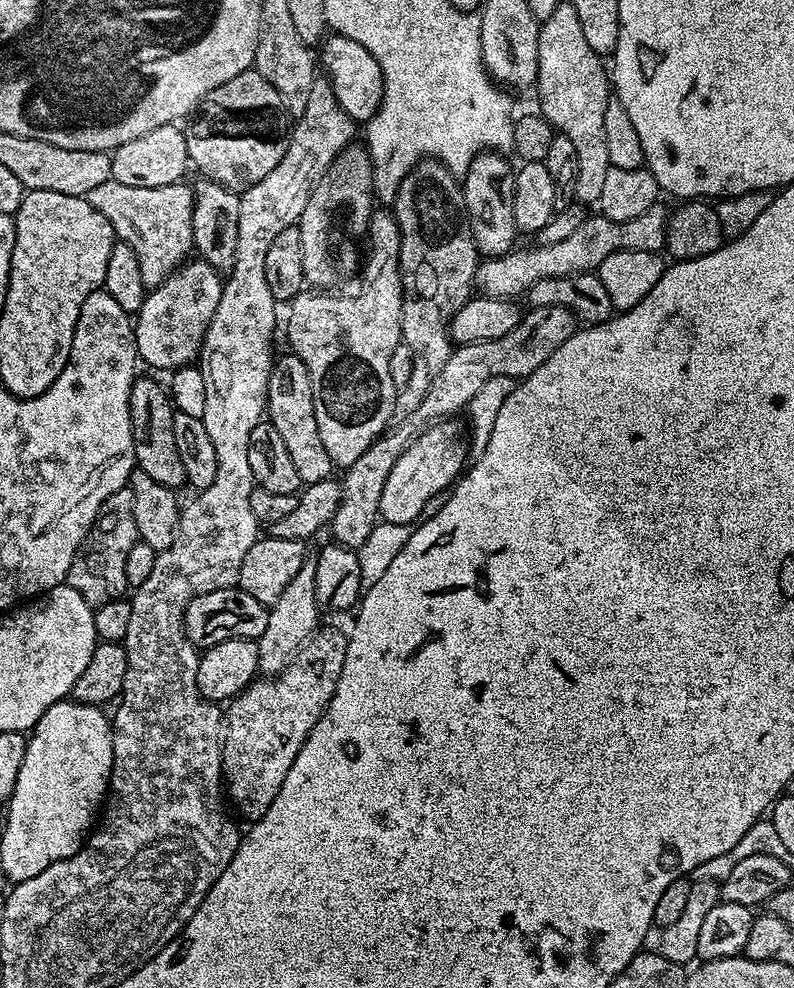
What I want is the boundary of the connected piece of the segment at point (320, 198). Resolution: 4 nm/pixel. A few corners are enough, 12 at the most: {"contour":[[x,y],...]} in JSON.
{"contour":[[353,142],[298,221],[304,278],[335,289],[358,268],[374,211],[372,158]]}

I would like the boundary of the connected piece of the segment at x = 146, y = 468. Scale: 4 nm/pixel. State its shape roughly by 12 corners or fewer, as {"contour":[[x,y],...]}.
{"contour":[[144,374],[130,390],[136,468],[183,489],[169,389]]}

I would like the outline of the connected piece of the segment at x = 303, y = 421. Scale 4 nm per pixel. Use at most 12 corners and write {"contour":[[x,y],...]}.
{"contour":[[275,361],[267,423],[278,430],[301,485],[334,465],[314,418],[306,362]]}

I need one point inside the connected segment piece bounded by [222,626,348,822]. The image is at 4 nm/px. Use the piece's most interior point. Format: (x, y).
(264, 727)

